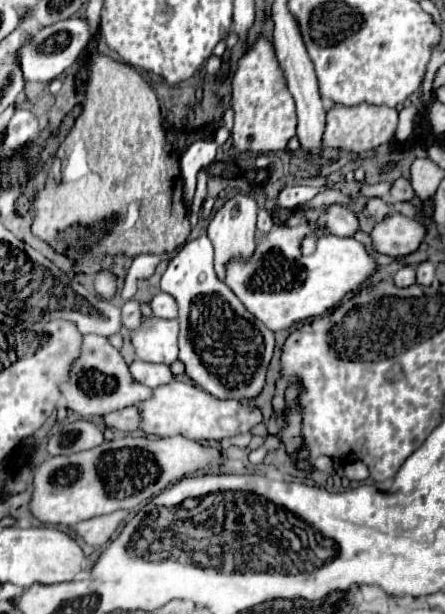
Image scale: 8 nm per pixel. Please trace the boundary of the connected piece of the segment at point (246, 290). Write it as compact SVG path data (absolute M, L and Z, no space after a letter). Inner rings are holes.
M307 223L295 227L275 225L267 235L257 233L251 257L237 257L225 265L225 285L239 297L247 311L271 331L289 329L301 319L319 317L335 309L335 305L339 305L349 291L355 291L377 267L367 249L353 237L321 235L317 237L315 253L309 257L301 253L303 237L311 237Z

